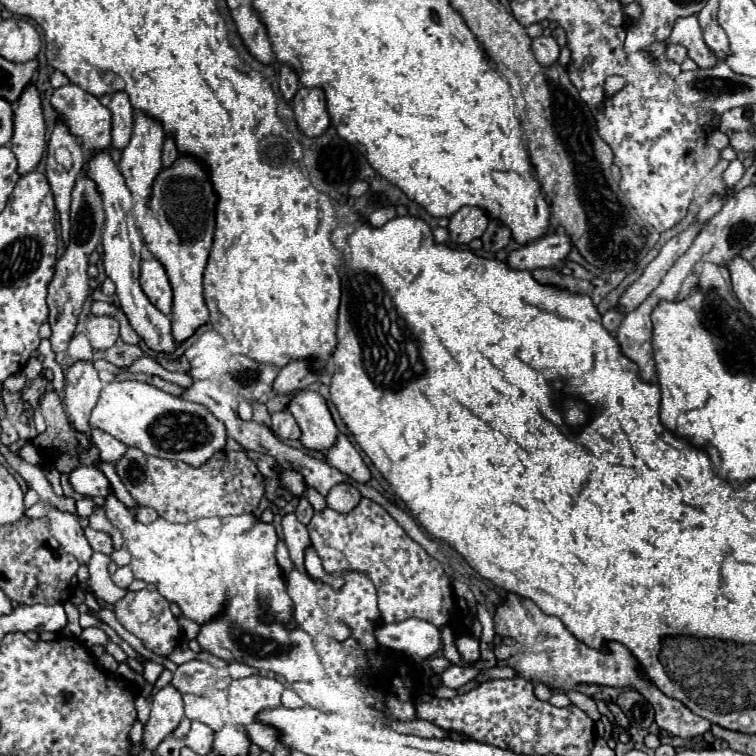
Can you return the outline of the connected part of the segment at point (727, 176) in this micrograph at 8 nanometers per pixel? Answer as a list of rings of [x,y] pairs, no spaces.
[[[734,159],[734,161],[728,165],[728,169],[722,173],[724,183],[726,183],[728,187],[734,187],[734,185],[742,179],[742,175],[744,175],[744,165],[742,165],[738,159]]]

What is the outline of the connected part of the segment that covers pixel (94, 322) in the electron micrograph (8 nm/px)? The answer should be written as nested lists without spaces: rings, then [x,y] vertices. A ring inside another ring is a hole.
[[[92,317],[86,321],[84,329],[96,351],[106,351],[118,339],[118,321],[114,317]]]

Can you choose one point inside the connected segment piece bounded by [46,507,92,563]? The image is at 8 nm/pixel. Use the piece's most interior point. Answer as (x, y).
(65, 526)

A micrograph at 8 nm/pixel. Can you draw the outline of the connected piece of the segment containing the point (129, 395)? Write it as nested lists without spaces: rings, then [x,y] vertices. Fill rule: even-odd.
[[[140,381],[106,383],[100,393],[98,405],[90,415],[90,425],[114,435],[128,447],[140,447],[146,455],[184,461],[192,467],[204,465],[214,453],[226,447],[224,423],[218,421],[204,405],[184,401]]]

